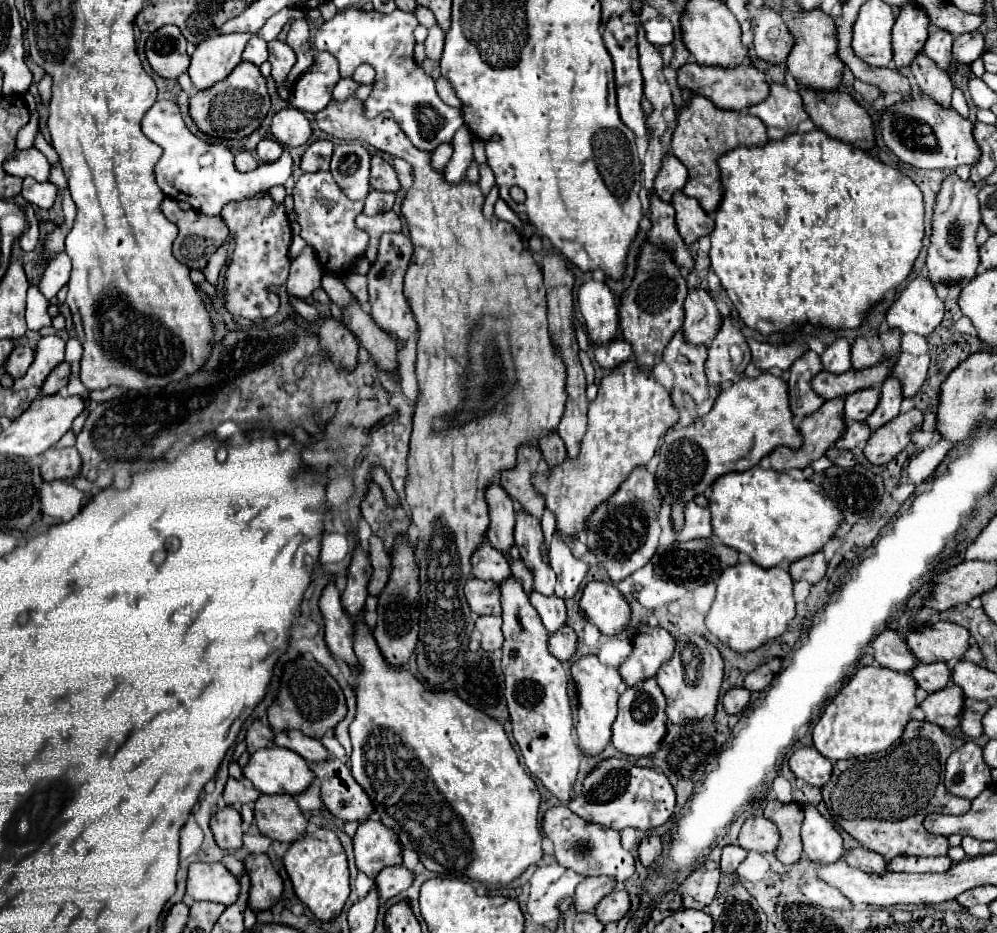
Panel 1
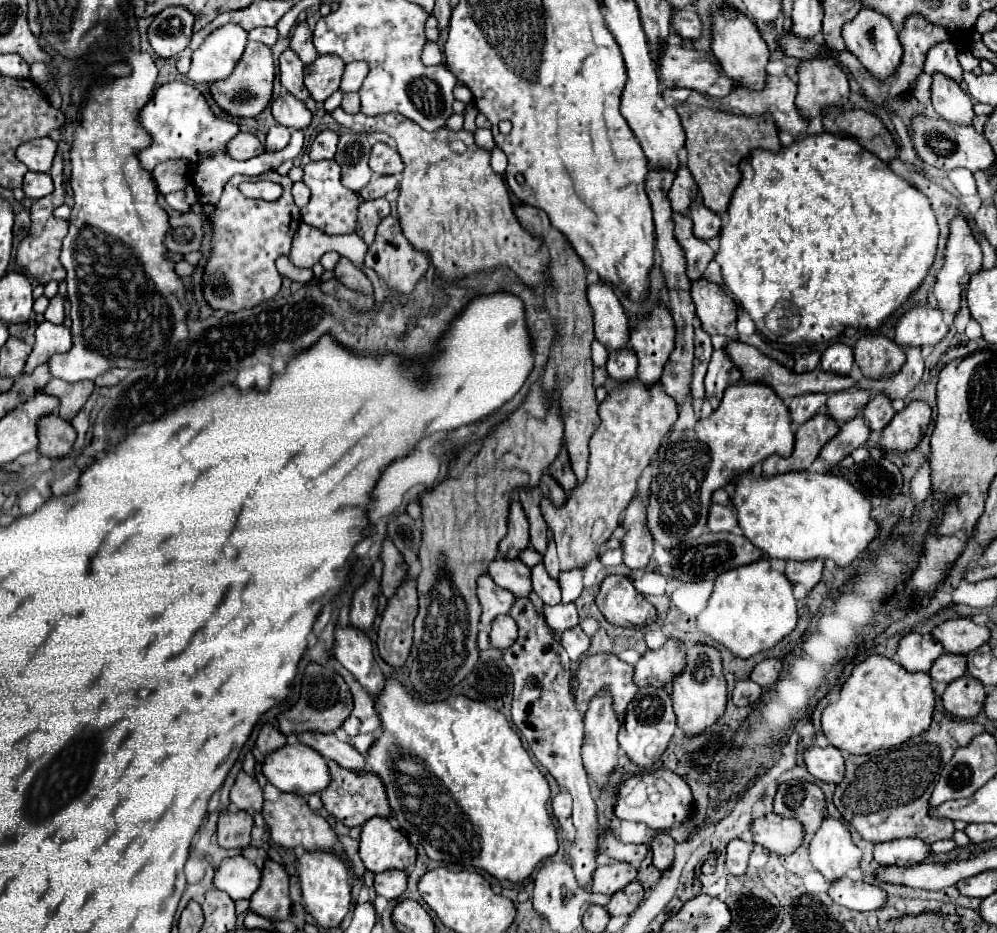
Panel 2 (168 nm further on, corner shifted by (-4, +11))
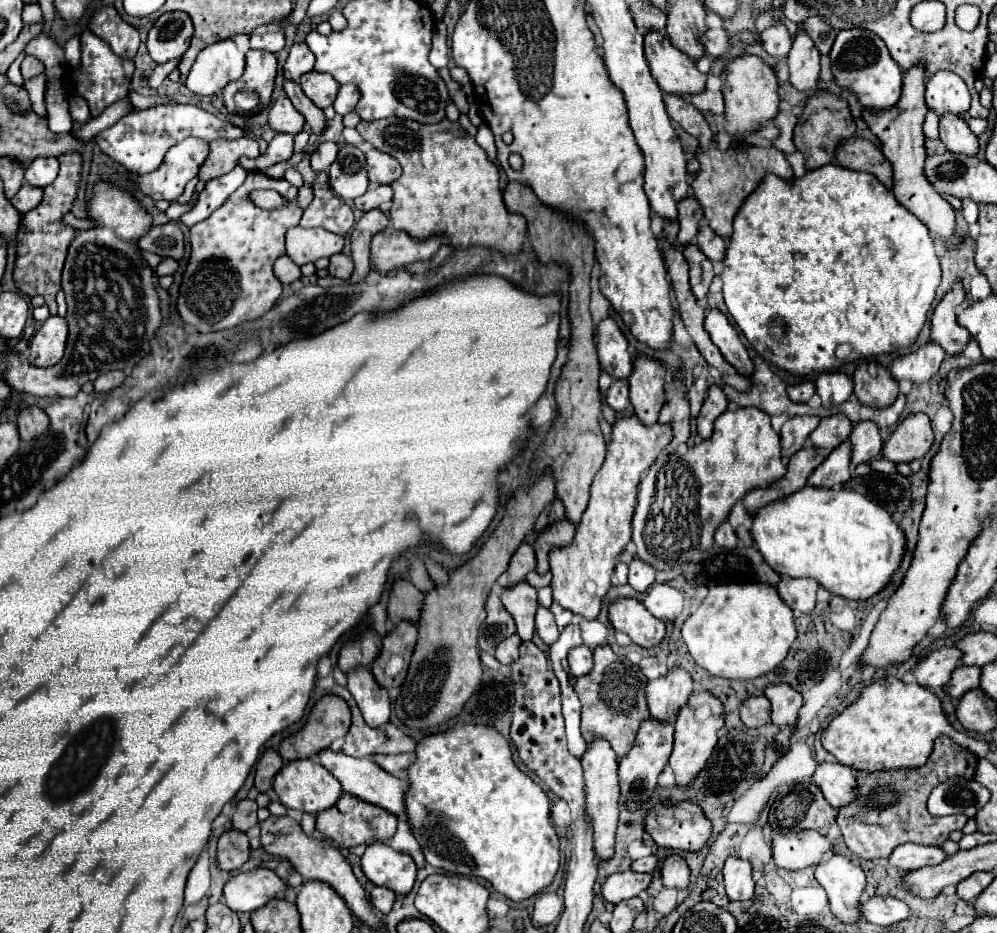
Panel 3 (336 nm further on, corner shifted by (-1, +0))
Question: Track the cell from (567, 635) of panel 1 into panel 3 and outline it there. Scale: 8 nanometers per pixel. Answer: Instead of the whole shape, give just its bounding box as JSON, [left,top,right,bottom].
[567,646,593,676]

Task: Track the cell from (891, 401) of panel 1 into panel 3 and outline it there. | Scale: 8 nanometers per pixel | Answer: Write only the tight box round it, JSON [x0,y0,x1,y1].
[849,422,883,466]

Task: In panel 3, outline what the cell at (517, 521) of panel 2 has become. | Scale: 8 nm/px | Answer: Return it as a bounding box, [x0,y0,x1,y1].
[497,542,537,588]

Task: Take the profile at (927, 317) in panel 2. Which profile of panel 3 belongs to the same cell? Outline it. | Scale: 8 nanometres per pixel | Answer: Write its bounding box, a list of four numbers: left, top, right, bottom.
[891,342,943,384]

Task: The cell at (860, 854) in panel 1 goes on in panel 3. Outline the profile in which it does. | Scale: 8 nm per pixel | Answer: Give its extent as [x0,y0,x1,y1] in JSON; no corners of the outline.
[889,844,947,872]

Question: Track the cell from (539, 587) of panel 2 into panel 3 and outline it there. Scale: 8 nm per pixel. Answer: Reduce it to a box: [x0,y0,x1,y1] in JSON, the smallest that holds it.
[535,606,559,646]

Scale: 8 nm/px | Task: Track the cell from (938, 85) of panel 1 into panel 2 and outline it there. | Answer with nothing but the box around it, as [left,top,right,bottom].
[930,73,974,125]

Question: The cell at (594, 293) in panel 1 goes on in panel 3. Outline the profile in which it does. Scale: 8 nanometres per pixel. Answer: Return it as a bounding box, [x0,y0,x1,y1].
[597,318,633,378]

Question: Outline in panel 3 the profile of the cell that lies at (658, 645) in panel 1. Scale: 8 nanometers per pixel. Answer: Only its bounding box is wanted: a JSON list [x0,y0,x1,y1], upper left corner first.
[647,668,693,722]

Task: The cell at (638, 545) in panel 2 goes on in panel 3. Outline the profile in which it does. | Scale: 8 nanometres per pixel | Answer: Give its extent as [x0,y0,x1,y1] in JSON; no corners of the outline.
[629,558,655,592]

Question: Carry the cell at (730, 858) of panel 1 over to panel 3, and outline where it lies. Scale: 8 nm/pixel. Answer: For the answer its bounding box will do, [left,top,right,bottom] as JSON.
[723,858,755,900]

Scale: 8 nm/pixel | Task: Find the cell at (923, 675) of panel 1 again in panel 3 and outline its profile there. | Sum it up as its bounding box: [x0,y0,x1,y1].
[943,666,981,700]

